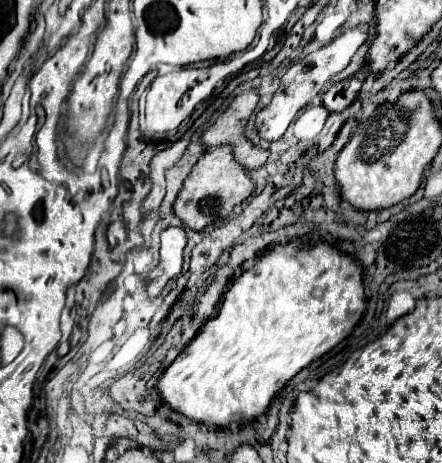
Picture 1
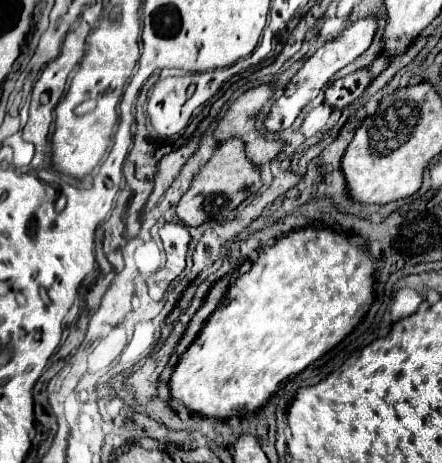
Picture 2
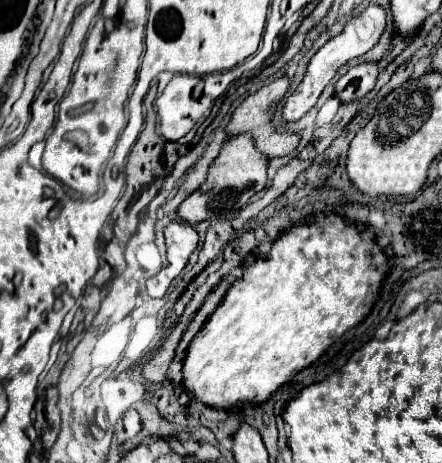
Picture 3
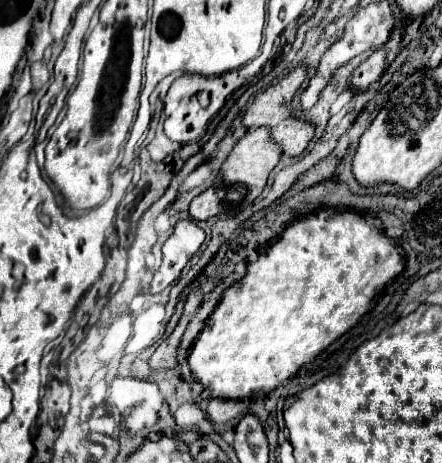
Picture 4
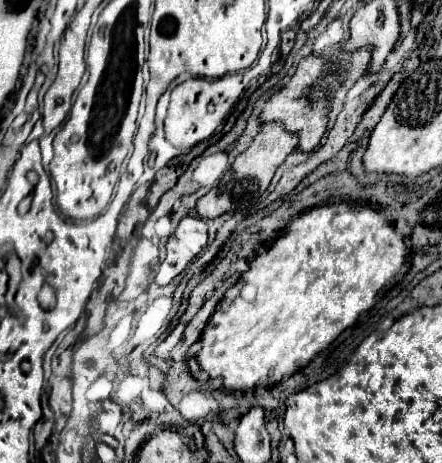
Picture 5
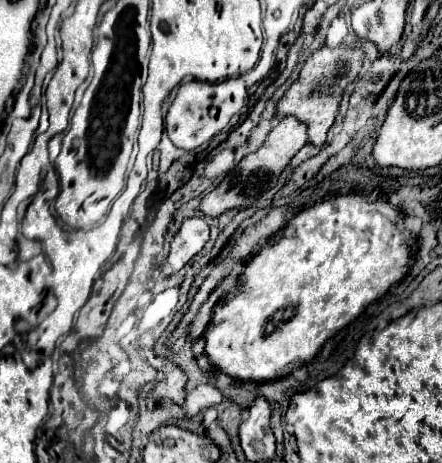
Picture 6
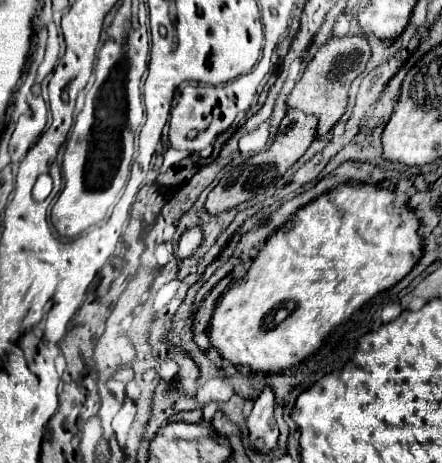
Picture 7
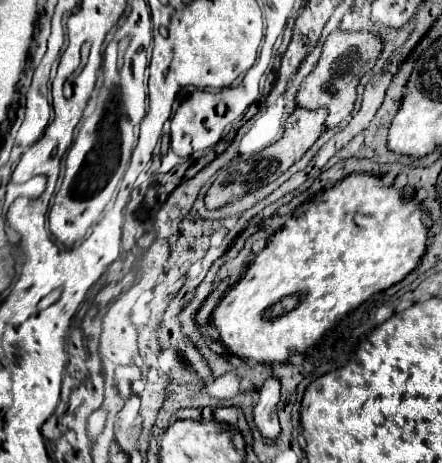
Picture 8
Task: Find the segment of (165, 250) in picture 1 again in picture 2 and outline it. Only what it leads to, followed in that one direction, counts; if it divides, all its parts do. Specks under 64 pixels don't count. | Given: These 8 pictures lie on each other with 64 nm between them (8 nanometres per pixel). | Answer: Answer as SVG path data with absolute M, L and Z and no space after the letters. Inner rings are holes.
M168 222L160 228L160 238L166 250L166 266L154 274L148 284L150 296L160 300L168 288L168 284L184 270L186 266L186 250L190 242L190 232L180 222Z

